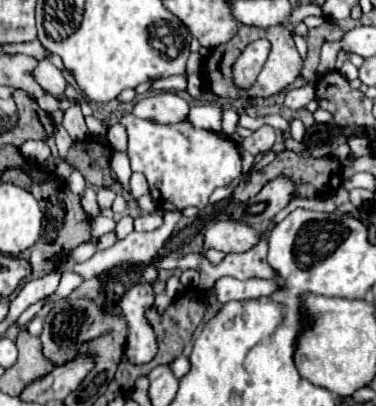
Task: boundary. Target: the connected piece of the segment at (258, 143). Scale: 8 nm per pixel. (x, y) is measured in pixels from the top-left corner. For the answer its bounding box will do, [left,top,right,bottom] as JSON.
[242,126,276,158]

